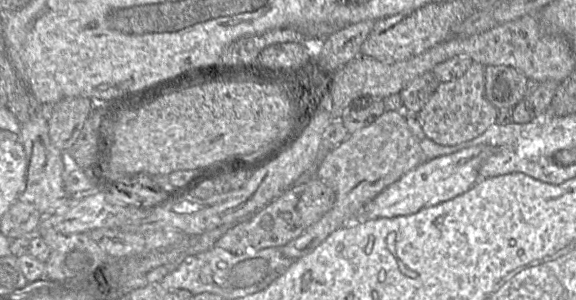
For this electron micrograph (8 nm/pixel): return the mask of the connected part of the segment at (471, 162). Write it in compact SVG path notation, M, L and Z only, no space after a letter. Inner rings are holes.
M478 145L427 160L404 174L367 203L359 212L357 220L407 216L451 200L467 192L479 180L479 168L490 154L489 147Z

